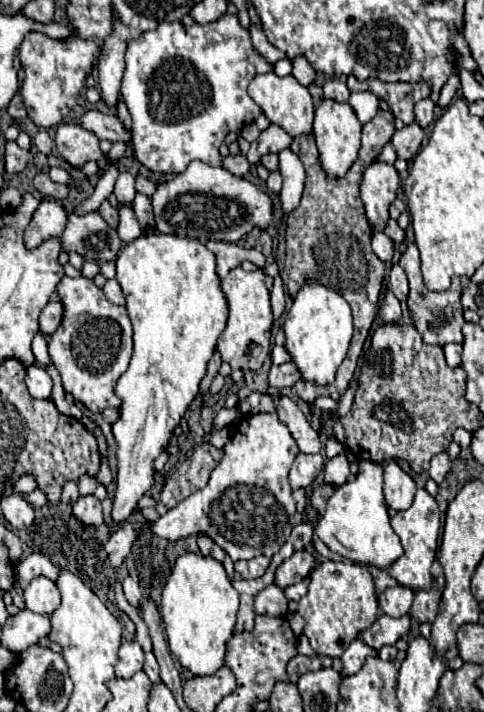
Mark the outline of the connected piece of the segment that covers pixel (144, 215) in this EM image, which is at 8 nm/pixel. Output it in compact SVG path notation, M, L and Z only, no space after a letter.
M137 194L133 200L133 212L141 224L143 230L151 230L155 228L155 218L153 218L153 208L151 208L151 200L143 194Z

